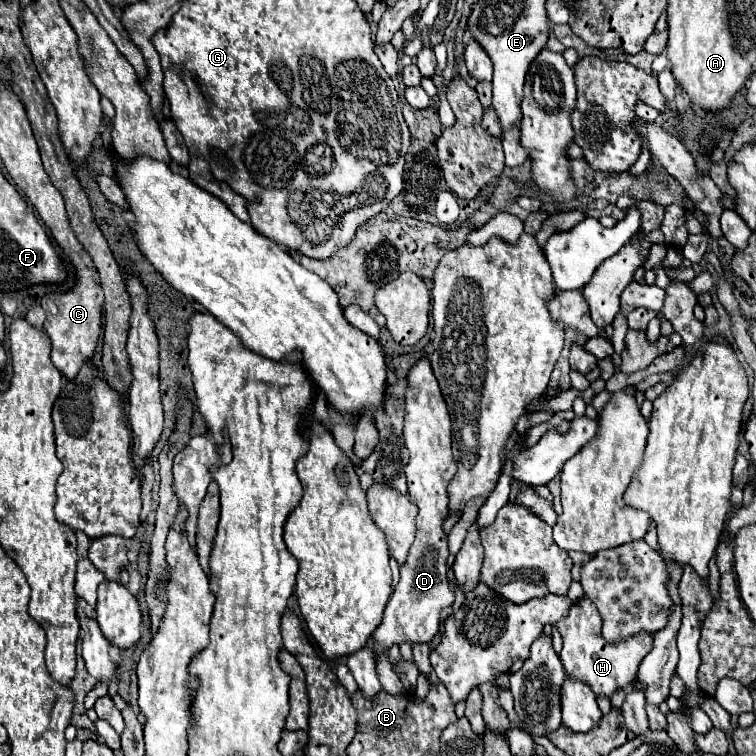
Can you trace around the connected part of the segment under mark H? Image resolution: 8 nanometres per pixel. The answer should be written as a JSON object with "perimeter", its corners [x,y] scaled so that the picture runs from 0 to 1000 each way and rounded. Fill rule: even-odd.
{"perimeter":[[[776,788],[755,802],[753,815],[739,820],[737,831],[745,841],[745,860],[739,868],[750,897],[776,905],[787,915],[787,921],[811,921],[816,913],[832,907],[843,894],[843,884],[851,868],[856,868],[856,862],[861,862],[864,857],[864,841],[856,836],[835,841],[835,847],[824,847],[816,852],[800,849],[795,844],[795,815]]]}

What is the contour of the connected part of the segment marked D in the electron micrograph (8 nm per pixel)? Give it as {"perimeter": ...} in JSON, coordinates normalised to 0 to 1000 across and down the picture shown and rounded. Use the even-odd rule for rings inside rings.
{"perimeter":[[[567,468],[554,474],[538,497],[538,542],[536,542],[536,561],[533,561],[533,582],[541,595],[541,614],[536,619],[541,656],[546,667],[554,672],[552,680],[552,712],[541,728],[536,746],[530,749],[530,767],[522,775],[507,823],[496,831],[493,847],[488,854],[499,862],[499,852],[515,857],[517,852],[528,852],[533,847],[541,849],[570,849],[570,844],[581,833],[581,815],[586,804],[594,804],[602,794],[594,770],[589,765],[589,743],[594,735],[591,728],[591,709],[583,698],[586,688],[591,685],[591,643],[604,624],[602,606],[597,601],[597,553],[589,526],[583,521],[581,505],[570,489]]]}

